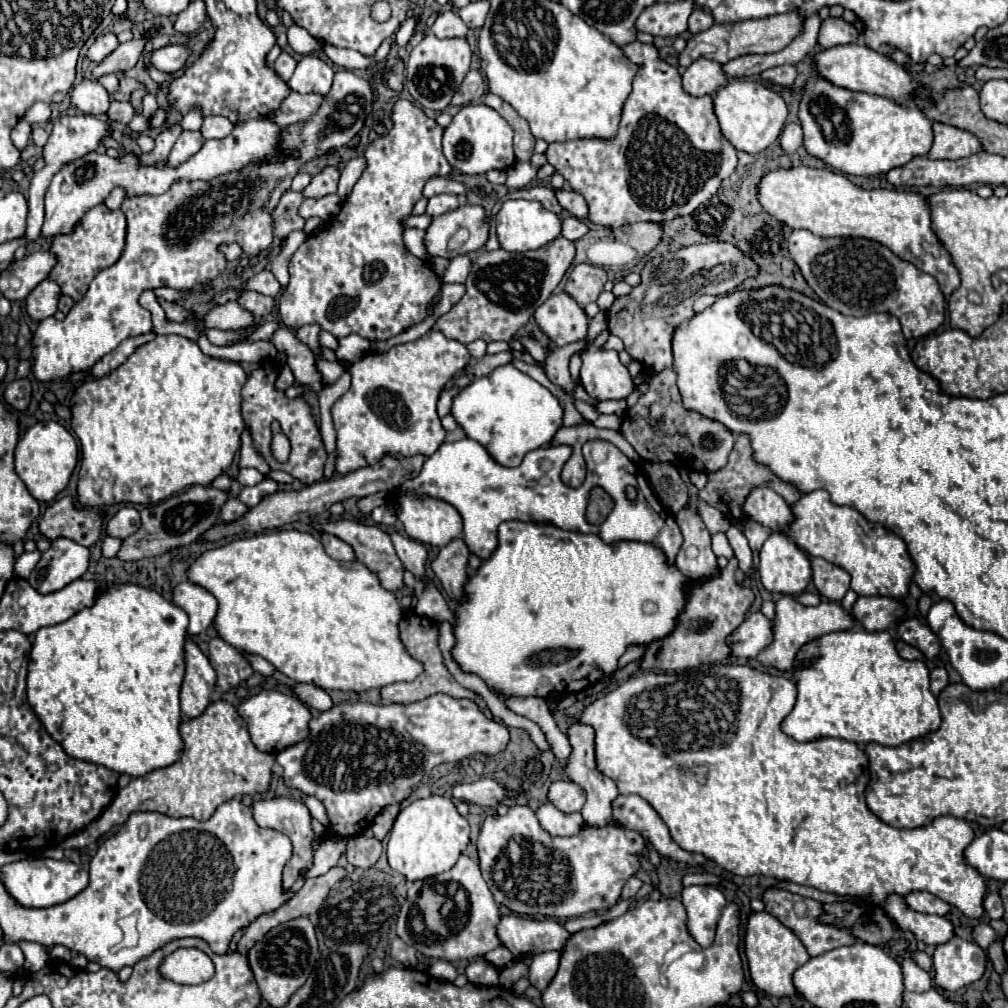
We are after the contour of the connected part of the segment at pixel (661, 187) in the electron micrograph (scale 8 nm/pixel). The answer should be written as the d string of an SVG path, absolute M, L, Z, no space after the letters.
M631 41L623 45L621 51L639 67L639 71L633 79L633 91L623 105L617 135L613 139L573 139L565 143L551 143L545 153L547 161L569 181L573 191L585 197L589 205L587 219L609 229L639 221L667 223L675 217L691 215L701 203L717 195L721 183L737 167L737 149L723 137L719 129L713 99L709 95L689 95L681 85L679 69L659 57L655 43Z

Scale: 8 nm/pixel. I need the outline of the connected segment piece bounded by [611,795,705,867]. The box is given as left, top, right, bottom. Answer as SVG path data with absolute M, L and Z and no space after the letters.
M619 795L613 803L613 819L627 827L637 829L645 839L653 843L653 847L669 859L675 859L681 867L685 865L701 865L705 861L703 855L693 855L683 849L671 839L667 825L661 821L661 817L655 813L655 809L641 799L639 795Z

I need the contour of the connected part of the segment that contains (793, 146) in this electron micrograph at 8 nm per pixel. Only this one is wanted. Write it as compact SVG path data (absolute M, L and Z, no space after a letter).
M789 123L783 127L783 133L781 133L781 147L785 153L795 153L801 143L803 143L803 129L799 123Z

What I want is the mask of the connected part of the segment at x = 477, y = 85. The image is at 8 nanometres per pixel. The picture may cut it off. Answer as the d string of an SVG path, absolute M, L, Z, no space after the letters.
M469 71L465 81L461 83L459 91L453 95L453 105L469 105L469 103L477 103L481 99L481 95L485 93L485 81L483 75L479 71Z

